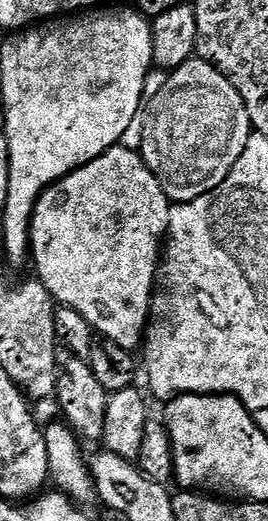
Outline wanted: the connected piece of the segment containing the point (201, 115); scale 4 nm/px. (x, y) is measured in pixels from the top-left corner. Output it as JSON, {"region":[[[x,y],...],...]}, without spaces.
{"region":[[[191,59],[167,76],[164,87],[152,98],[151,105],[154,106],[150,109],[150,117],[145,118],[146,130],[140,152],[171,202],[200,199],[200,195],[208,195],[208,191],[220,187],[220,183],[228,179],[232,167],[236,167],[236,159],[244,155],[244,147],[248,147],[252,135],[250,116],[244,99],[240,99],[240,91],[232,87],[216,66],[201,59]]]}

